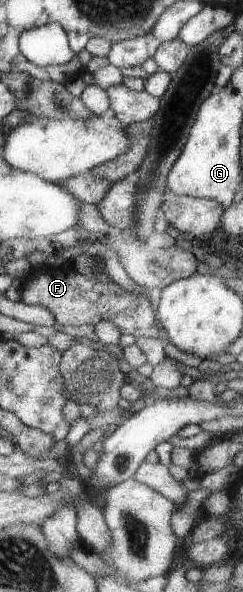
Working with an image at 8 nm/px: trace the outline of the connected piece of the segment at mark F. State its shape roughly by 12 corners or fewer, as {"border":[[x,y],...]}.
{"border":[[71,262],[32,267],[19,303],[60,327],[100,321],[134,338],[160,337],[142,293]]}

